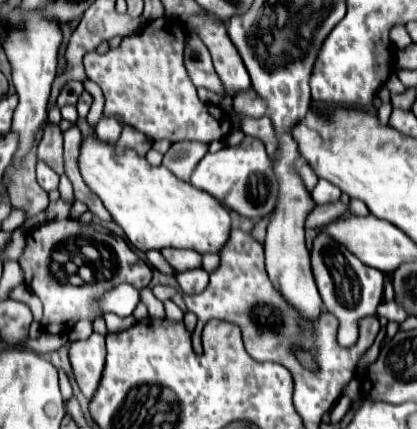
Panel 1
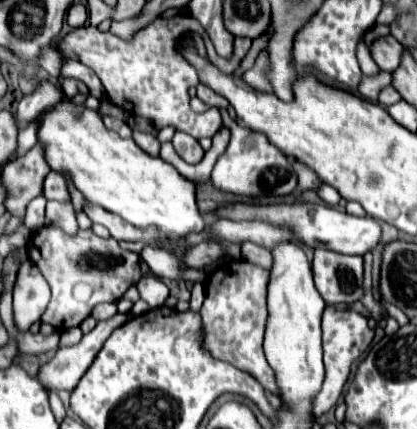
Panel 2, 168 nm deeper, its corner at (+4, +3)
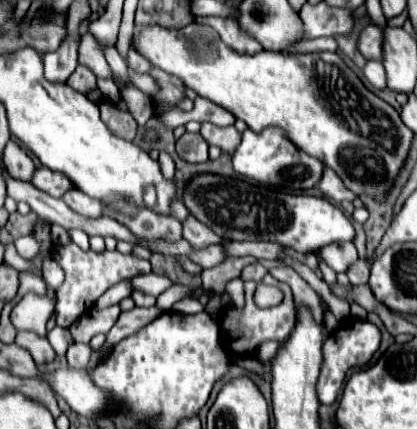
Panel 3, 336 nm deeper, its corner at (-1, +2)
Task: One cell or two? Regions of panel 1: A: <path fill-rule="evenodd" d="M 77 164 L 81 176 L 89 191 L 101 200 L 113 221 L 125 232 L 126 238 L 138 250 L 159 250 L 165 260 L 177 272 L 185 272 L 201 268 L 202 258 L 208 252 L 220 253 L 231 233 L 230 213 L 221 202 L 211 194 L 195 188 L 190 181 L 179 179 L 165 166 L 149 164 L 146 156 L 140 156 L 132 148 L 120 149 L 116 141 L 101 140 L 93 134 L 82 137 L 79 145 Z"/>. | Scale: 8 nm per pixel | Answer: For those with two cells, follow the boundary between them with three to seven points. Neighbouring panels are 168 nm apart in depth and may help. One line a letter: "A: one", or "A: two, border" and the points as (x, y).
A: two, border (159, 250), (169, 246), (188, 247), (203, 254)

